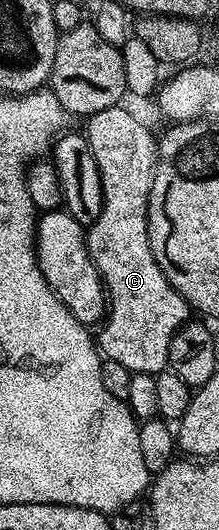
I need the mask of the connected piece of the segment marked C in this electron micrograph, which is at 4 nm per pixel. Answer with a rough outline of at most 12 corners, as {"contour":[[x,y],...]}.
{"contour":[[90,115],[103,209],[87,228],[107,310],[95,342],[134,375],[191,319],[151,253],[159,139]]}

